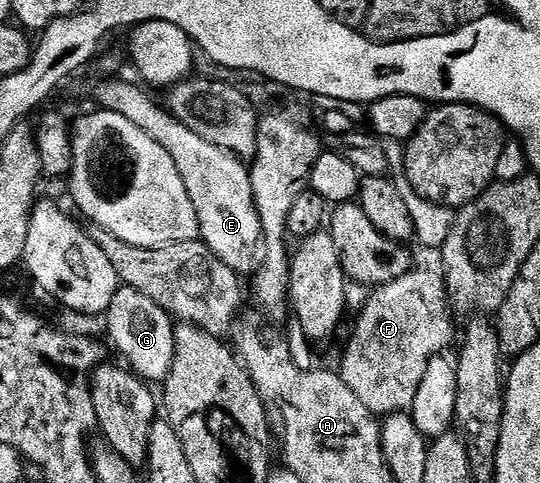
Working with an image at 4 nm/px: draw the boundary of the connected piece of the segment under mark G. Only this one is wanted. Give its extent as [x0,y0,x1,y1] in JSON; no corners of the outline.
[104,285,174,384]

